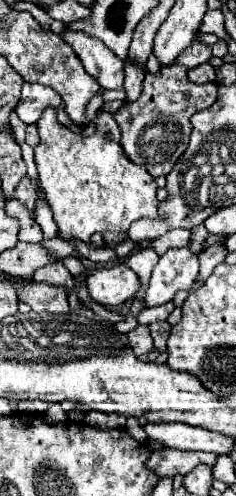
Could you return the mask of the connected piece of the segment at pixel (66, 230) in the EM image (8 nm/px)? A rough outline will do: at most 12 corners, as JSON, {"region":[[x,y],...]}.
{"region":[[113,113],[95,135],[37,121],[39,185],[57,237],[105,247],[157,217]]}

